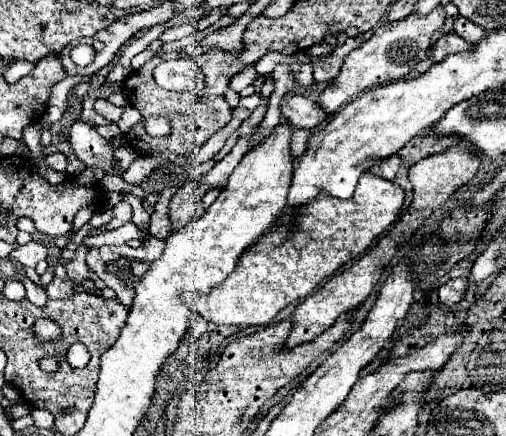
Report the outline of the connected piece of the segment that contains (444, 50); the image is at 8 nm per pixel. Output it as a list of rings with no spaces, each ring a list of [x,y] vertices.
[[[455,32],[451,34],[445,34],[441,36],[433,46],[431,46],[431,60],[433,62],[441,62],[445,60],[449,54],[457,54],[457,52],[463,52],[463,50],[469,50],[469,42],[465,42],[461,36],[457,36]]]

